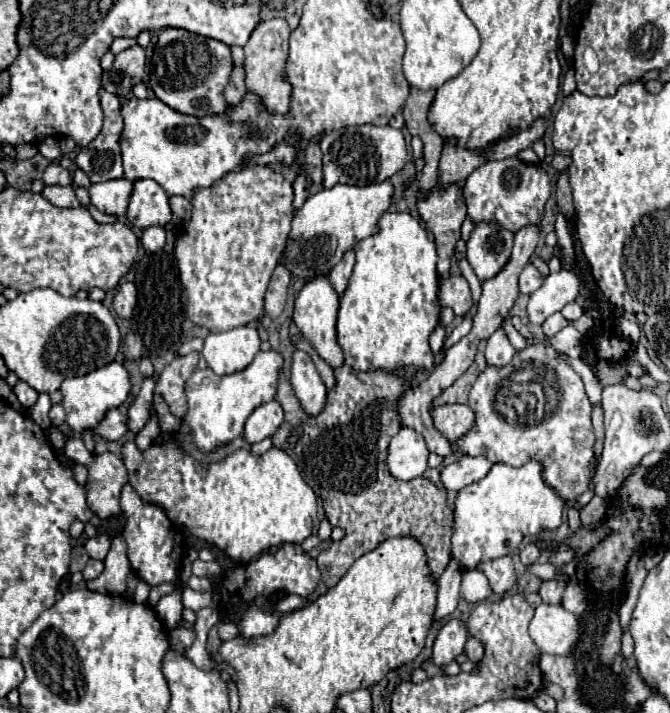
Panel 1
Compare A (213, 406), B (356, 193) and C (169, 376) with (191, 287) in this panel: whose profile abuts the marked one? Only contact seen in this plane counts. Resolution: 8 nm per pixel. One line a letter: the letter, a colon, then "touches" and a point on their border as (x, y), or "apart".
A: apart
B: touches (286, 237)
C: apart

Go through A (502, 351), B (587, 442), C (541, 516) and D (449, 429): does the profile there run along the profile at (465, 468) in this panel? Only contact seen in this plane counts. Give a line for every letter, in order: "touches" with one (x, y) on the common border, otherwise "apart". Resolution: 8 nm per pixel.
A: apart
B: touches (480, 456)
C: touches (477, 480)
D: apart

